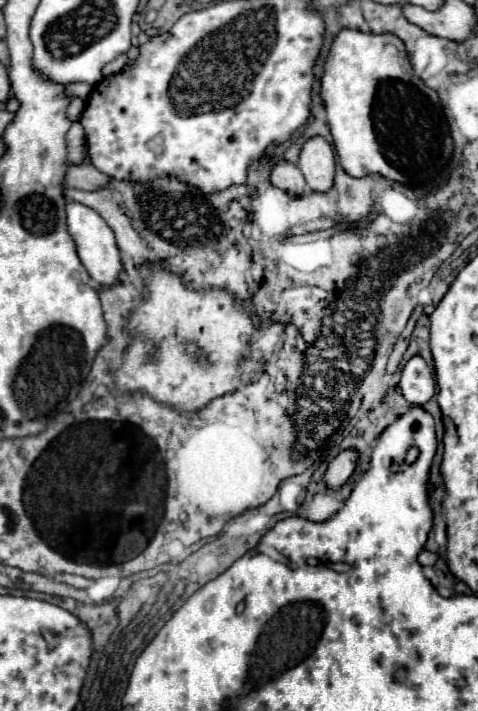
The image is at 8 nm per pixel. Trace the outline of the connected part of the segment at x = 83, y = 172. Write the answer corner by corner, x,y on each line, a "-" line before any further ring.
70,164
64,174
64,186
80,188
80,190
98,190
104,186
110,178
96,170
92,164

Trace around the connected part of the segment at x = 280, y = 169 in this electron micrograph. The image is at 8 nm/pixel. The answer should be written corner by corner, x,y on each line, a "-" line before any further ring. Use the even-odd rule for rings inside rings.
288,160
276,162
276,166
272,168
272,174
270,174
270,180
276,188
282,188
292,196
306,194
306,182
304,182
300,168

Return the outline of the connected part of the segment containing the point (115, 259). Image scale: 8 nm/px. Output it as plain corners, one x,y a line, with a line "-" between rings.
68,202
66,204
66,224
68,224
68,234
72,236
78,256
80,256
84,268
88,270
90,278
102,286
116,284
118,274
122,270
122,260
120,260
118,246
114,242
114,234
110,230
110,226
102,220
102,216
80,202

